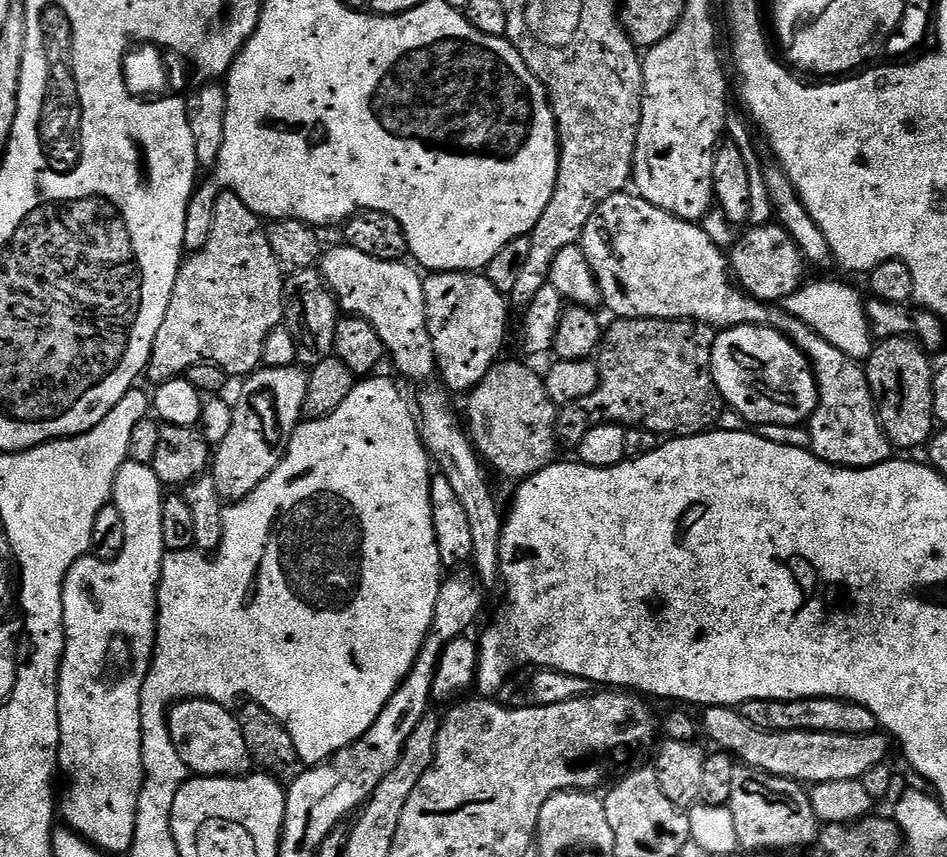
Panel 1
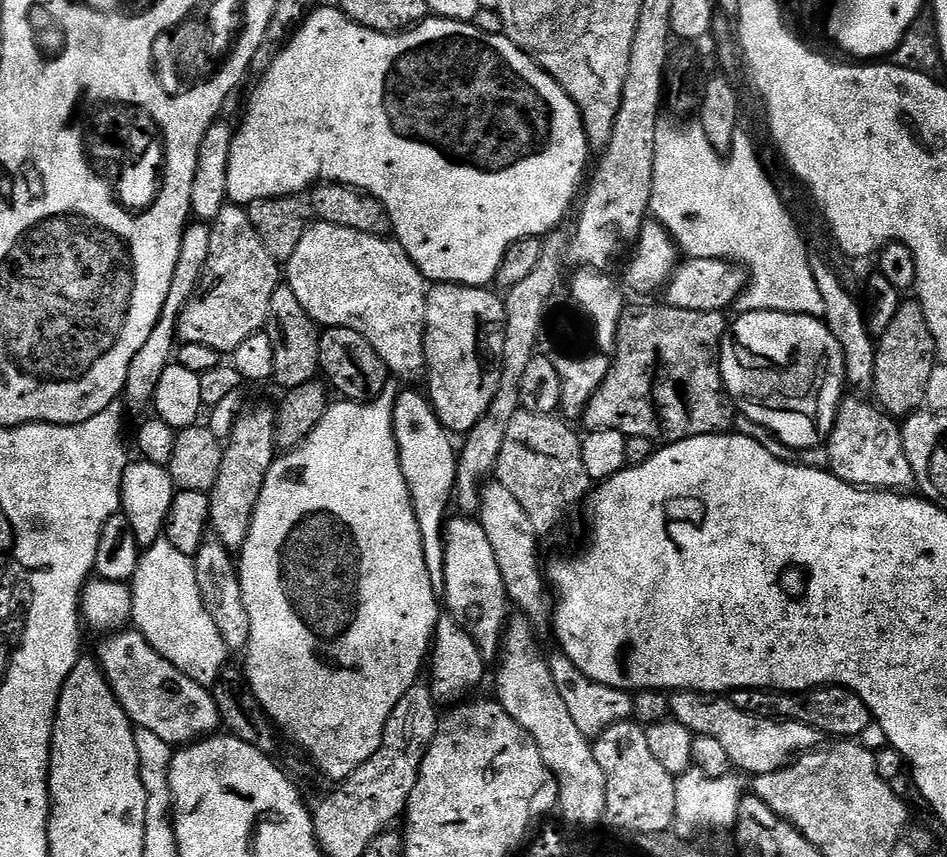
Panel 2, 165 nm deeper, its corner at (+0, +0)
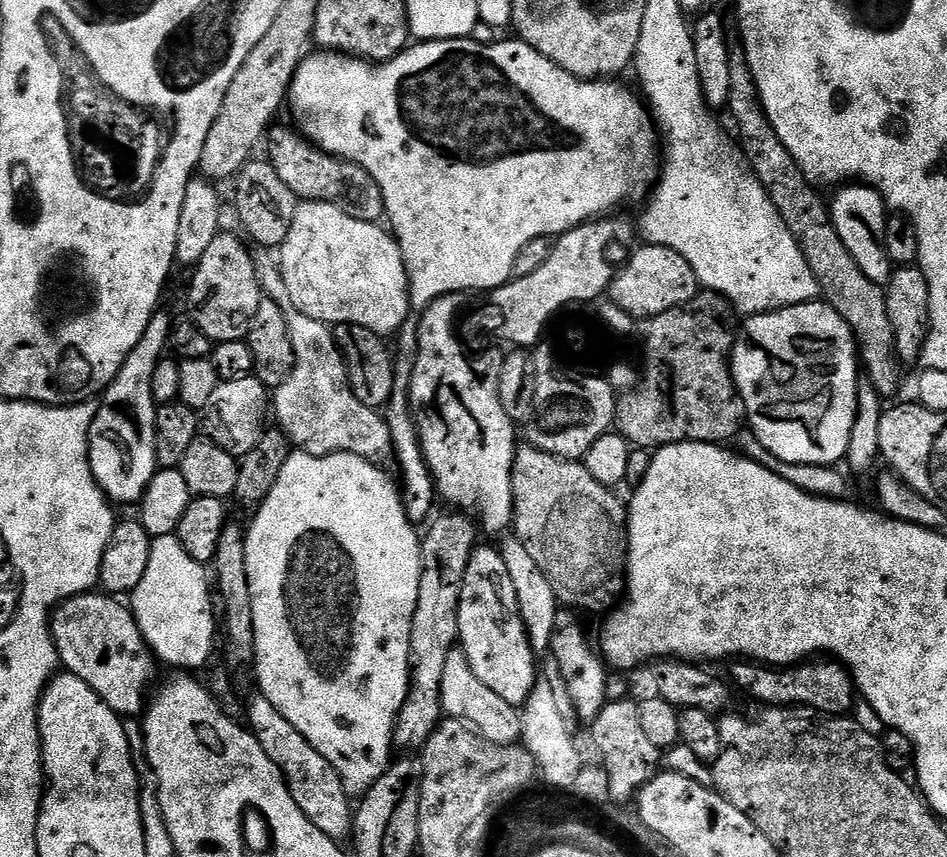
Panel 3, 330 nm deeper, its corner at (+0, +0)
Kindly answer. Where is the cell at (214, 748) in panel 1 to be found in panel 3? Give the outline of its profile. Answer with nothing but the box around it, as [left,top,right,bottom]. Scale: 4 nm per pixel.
[50,590,158,718]

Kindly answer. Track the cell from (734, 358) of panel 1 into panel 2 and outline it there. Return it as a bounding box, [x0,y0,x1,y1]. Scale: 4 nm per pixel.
[720,312,846,448]

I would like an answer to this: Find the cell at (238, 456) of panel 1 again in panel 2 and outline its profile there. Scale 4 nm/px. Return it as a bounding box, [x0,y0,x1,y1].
[210,408,278,553]

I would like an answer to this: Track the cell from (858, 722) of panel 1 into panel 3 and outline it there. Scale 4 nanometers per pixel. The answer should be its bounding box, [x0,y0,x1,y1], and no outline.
[727,658,858,716]

